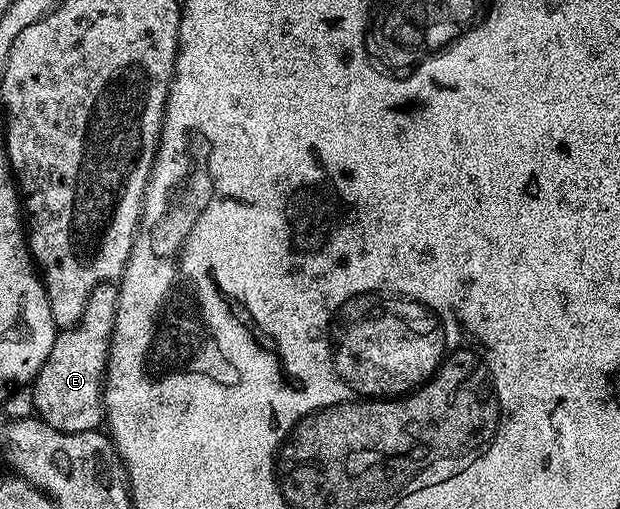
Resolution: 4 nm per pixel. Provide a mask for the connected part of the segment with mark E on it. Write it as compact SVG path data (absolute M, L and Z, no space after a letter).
M114 284L98 285L87 300L81 319L72 329L64 329L56 336L53 351L41 367L30 386L35 404L35 413L40 421L62 433L80 433L99 429L105 421L103 387L107 376L107 352L111 349L111 333L115 330L115 312L119 306L117 289Z

